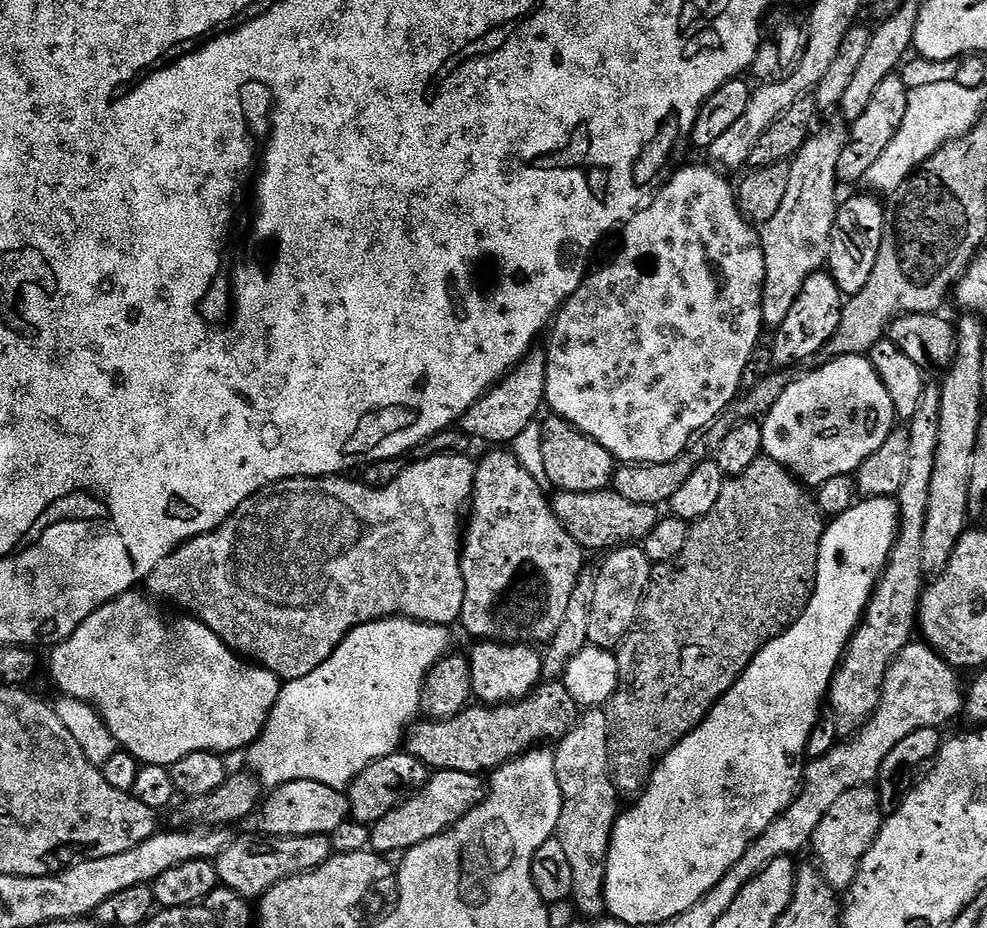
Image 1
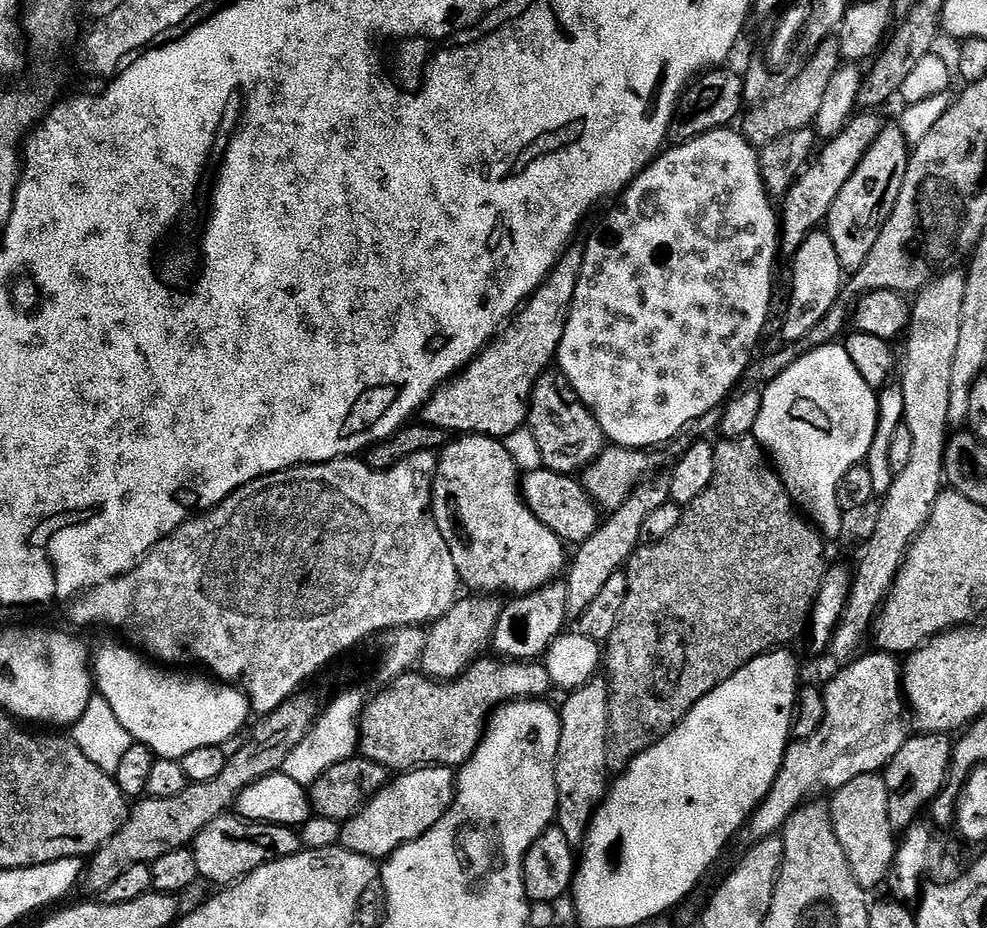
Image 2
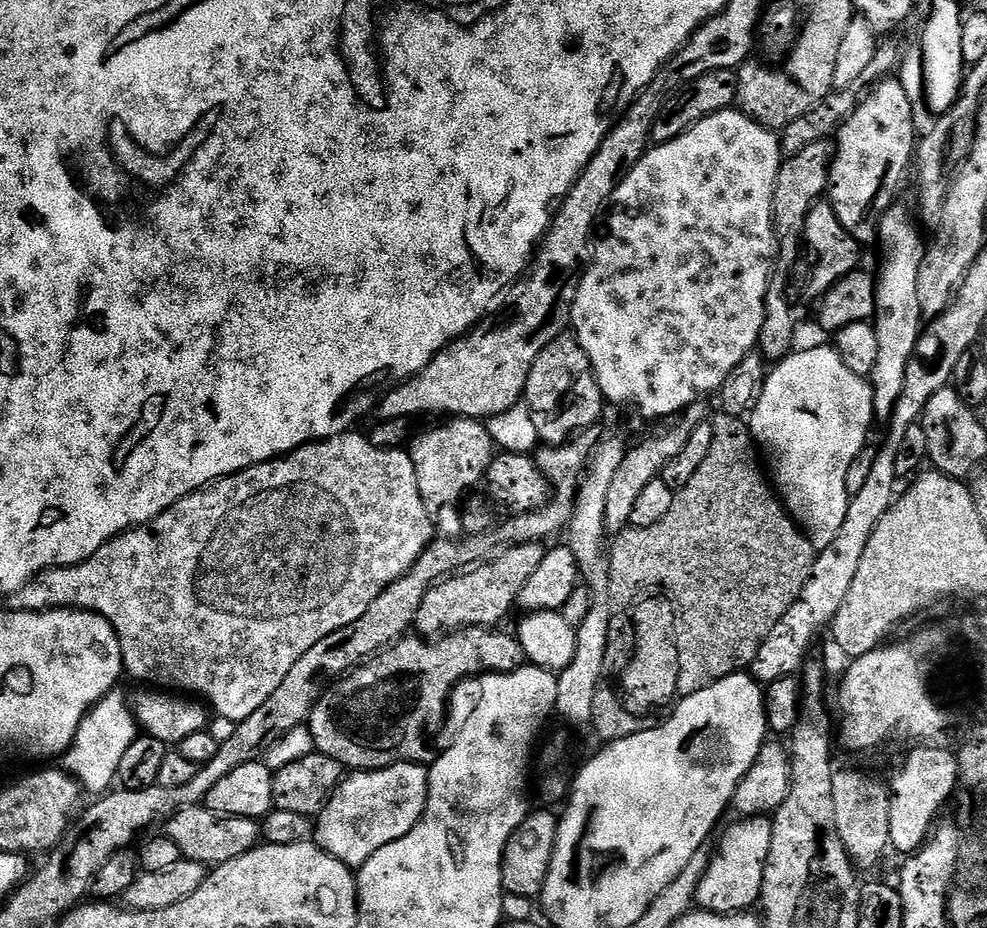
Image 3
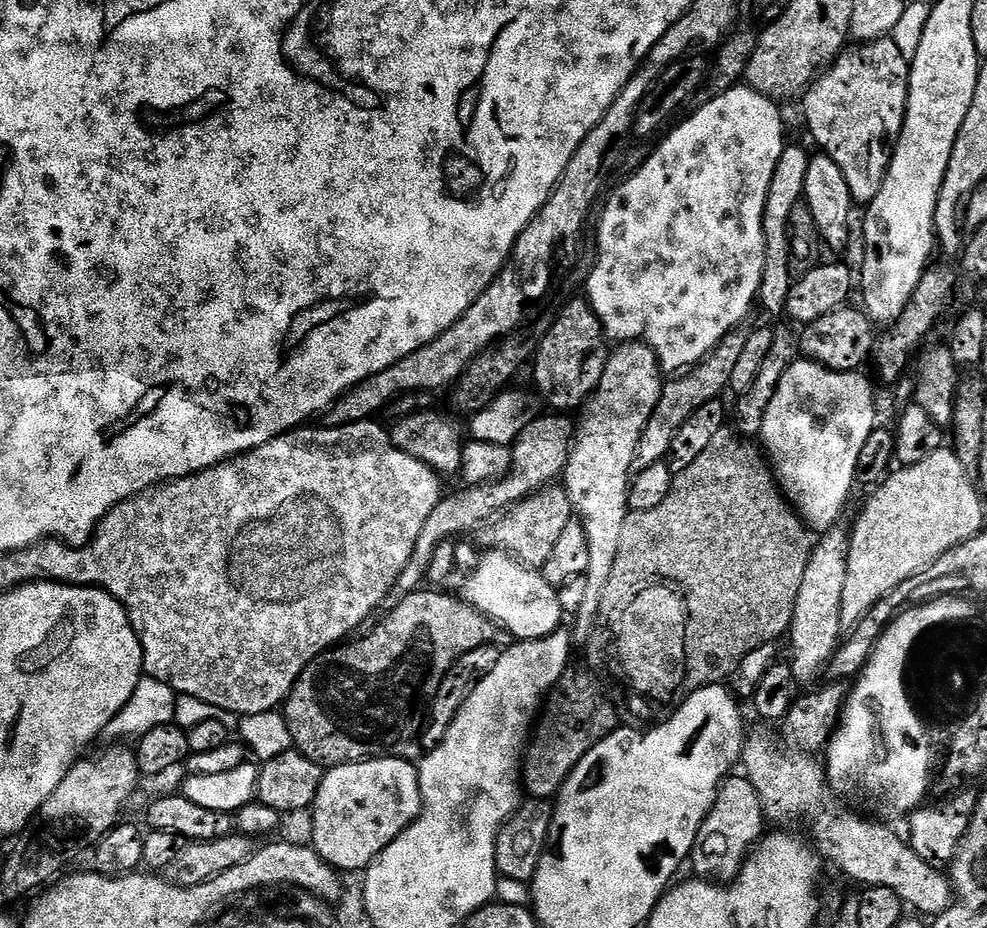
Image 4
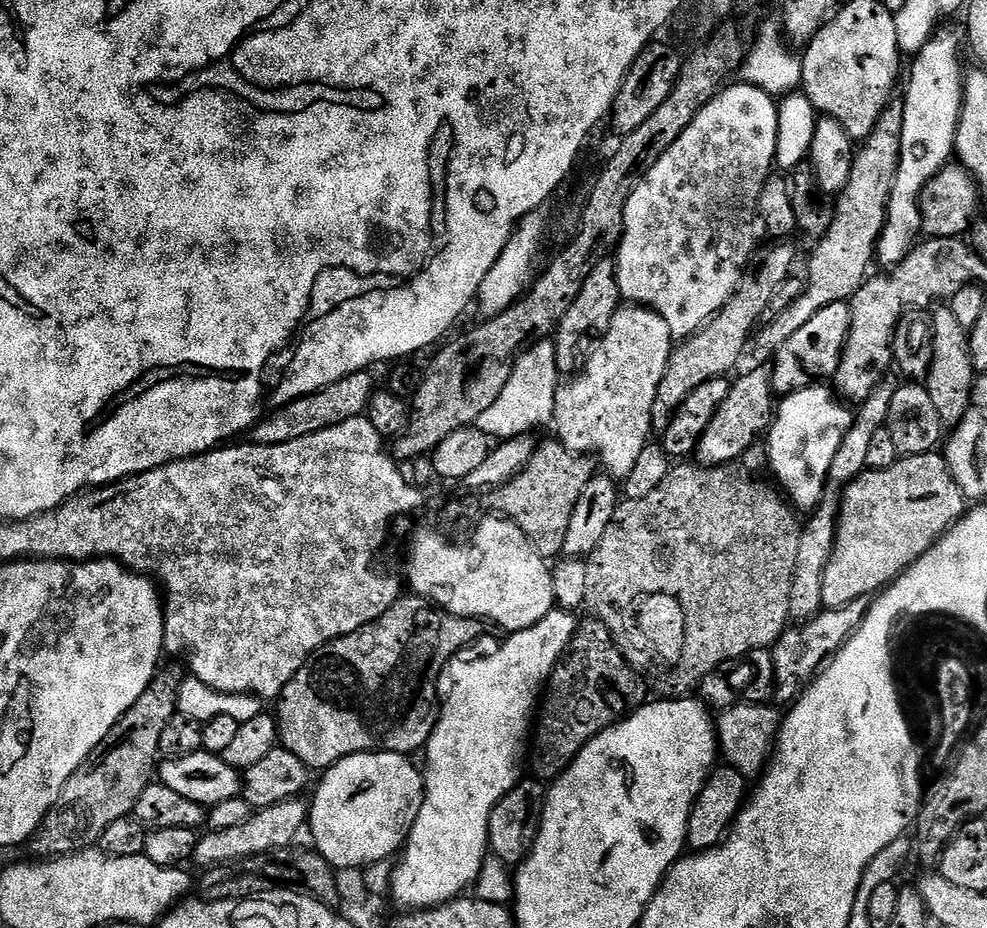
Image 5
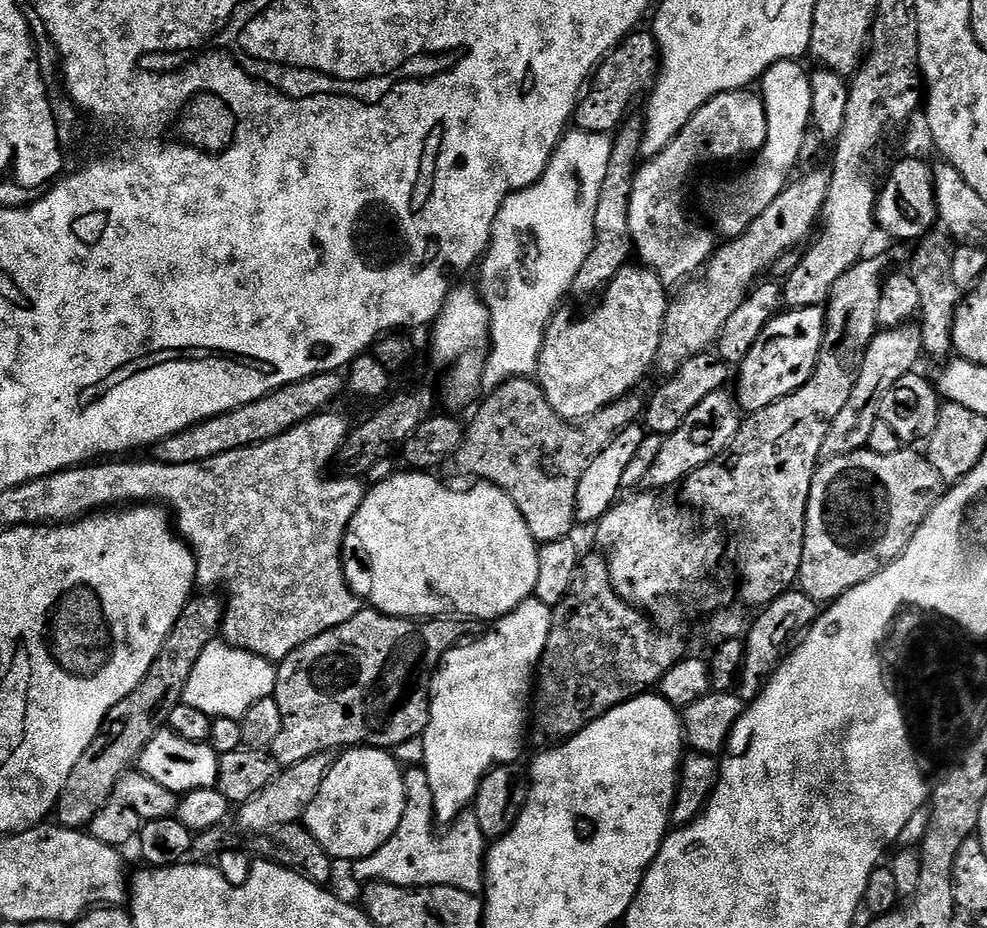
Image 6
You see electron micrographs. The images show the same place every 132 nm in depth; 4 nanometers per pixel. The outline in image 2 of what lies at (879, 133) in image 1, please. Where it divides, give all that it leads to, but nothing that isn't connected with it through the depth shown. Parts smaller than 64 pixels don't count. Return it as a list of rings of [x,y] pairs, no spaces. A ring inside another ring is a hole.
[[[864,110],[852,116],[845,128],[819,149],[818,155],[804,169],[800,179],[782,198],[783,219],[785,216],[794,227],[801,228],[801,233],[807,234],[825,223],[829,210],[834,206],[834,198],[838,198],[842,186],[850,182],[854,170],[858,170],[858,162],[866,158],[866,150],[870,150],[878,138],[882,121],[876,116],[879,115],[872,110]]]

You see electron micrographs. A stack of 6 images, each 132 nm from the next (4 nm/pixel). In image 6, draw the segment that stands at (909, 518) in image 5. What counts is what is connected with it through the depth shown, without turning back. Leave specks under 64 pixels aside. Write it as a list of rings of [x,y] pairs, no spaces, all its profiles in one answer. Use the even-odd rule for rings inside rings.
[[[867,447],[859,448],[857,452],[850,454],[842,454],[838,458],[830,458],[824,460],[817,467],[814,474],[814,482],[810,486],[810,498],[808,499],[808,509],[806,510],[806,530],[804,531],[804,549],[802,550],[802,566],[800,567],[800,578],[798,581],[799,591],[805,592],[811,600],[816,601],[817,605],[827,606],[836,600],[842,594],[846,594],[854,586],[858,586],[862,582],[866,582],[870,578],[874,578],[874,574],[878,574],[888,564],[892,564],[906,550],[906,546],[910,542],[910,538],[914,538],[914,534],[920,528],[920,523],[930,514],[932,507],[940,501],[940,497],[946,491],[946,481],[940,477],[938,470],[934,470],[934,466],[928,461],[927,455],[920,456],[916,450],[901,450],[894,454],[874,454]]]

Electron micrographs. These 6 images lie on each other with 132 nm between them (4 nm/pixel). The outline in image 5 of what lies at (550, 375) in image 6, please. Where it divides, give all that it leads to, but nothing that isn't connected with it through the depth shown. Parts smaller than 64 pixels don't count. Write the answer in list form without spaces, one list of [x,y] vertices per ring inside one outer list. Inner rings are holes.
[[[621,306],[598,343],[588,356],[584,372],[573,380],[565,379],[556,389],[554,436],[570,451],[591,454],[598,464],[600,459],[607,475],[623,478],[650,442],[648,435],[653,435],[654,398],[658,398],[658,382],[662,382],[672,357],[674,337],[670,326],[652,308]]]

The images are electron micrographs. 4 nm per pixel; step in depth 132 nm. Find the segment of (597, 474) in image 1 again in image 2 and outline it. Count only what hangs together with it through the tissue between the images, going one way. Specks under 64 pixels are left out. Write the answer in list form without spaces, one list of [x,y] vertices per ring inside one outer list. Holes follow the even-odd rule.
[[[545,374],[537,380],[528,409],[526,428],[527,431],[532,431],[532,440],[540,451],[539,463],[543,467],[550,472],[576,474],[587,468],[593,460],[597,460],[604,451],[604,432],[593,418],[591,410],[575,399],[573,393],[565,390],[561,381],[553,376]]]

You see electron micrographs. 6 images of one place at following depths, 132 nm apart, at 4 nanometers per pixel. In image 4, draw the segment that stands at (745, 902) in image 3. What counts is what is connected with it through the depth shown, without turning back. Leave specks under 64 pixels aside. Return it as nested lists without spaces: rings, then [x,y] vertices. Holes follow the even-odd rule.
[[[743,774],[729,775],[720,783],[716,791],[714,806],[710,814],[702,822],[698,830],[698,838],[694,838],[690,868],[697,877],[709,882],[731,882],[740,875],[744,861],[752,855],[753,848],[760,843],[765,835],[766,817],[762,810],[762,802],[758,798],[758,790]]]

